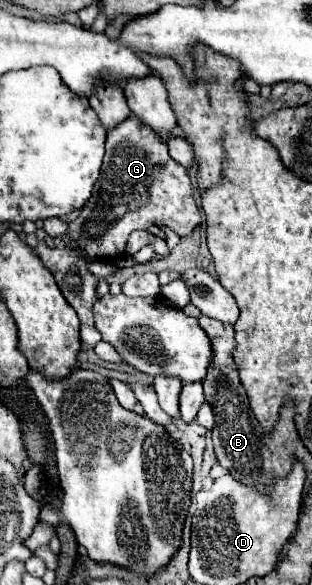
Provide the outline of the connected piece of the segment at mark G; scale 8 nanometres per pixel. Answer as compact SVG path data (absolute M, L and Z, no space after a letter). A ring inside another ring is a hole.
M137 117L125 119L117 127L109 129L103 169L93 187L93 195L81 209L79 217L69 223L71 247L63 239L55 239L53 249L45 243L37 245L39 259L57 279L57 285L67 303L79 313L81 343L85 347L93 347L101 341L101 333L95 329L93 321L97 279L89 273L87 265L95 259L113 259L117 255L125 255L127 237L135 229L147 231L153 225L169 227L177 235L185 237L199 225L199 221L201 215L193 199L187 169L169 157L161 135L149 129L143 121L137 121Z

